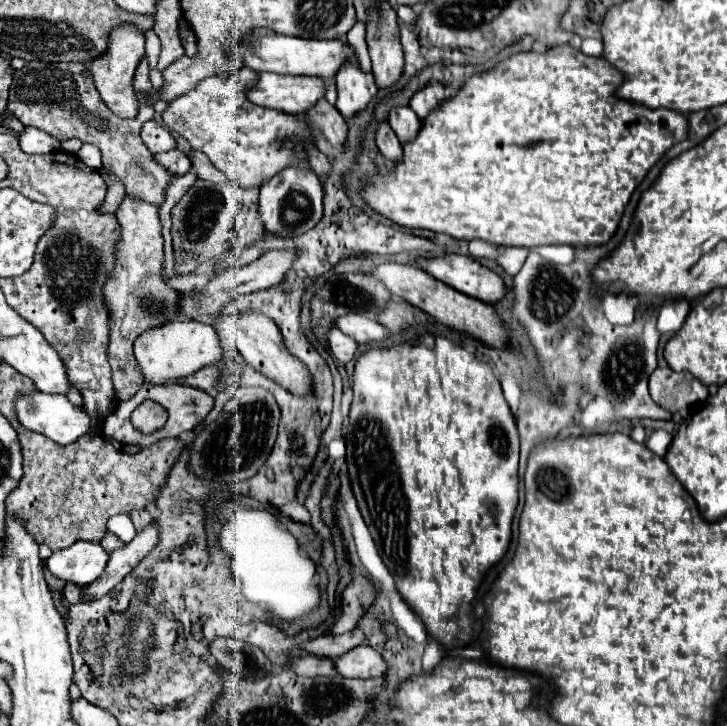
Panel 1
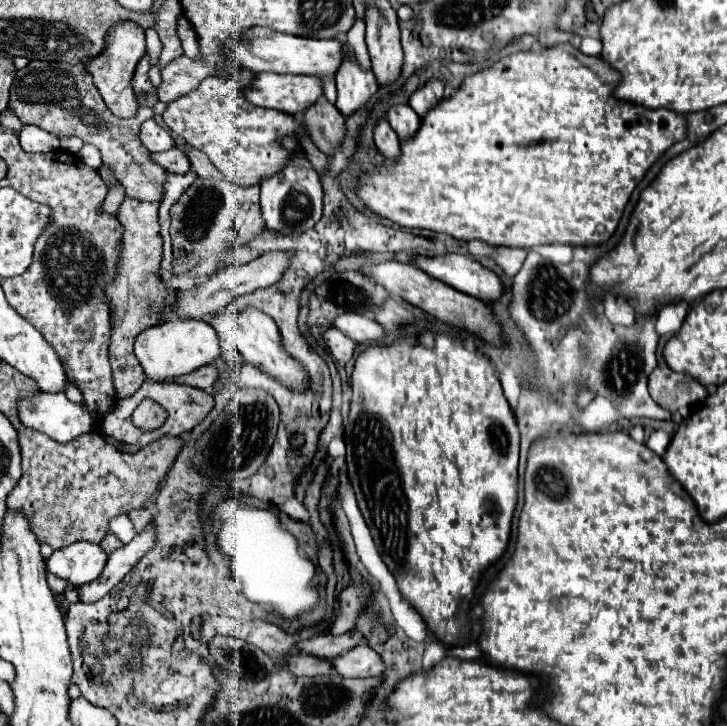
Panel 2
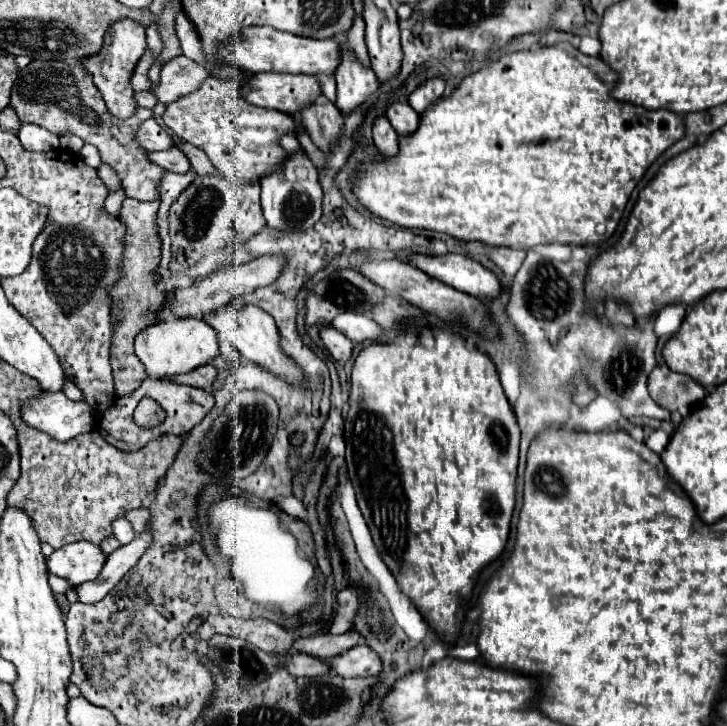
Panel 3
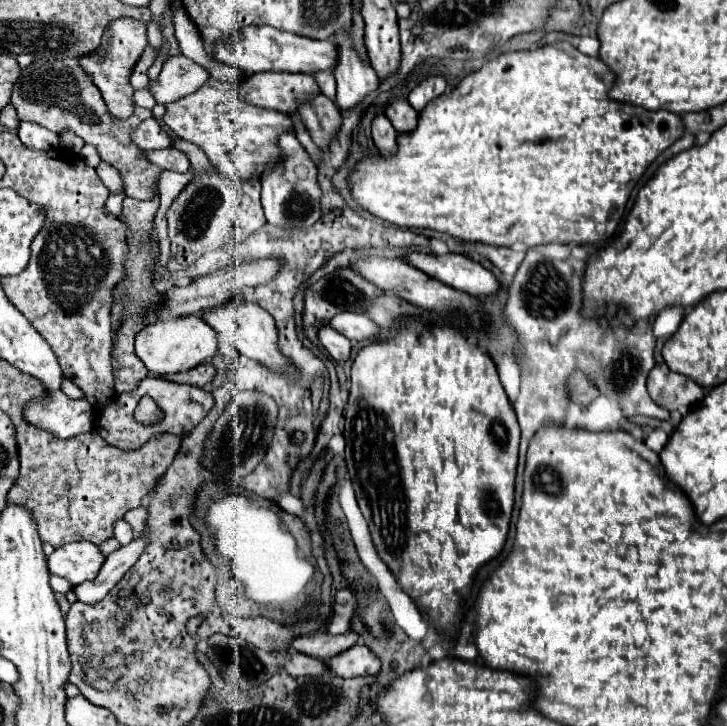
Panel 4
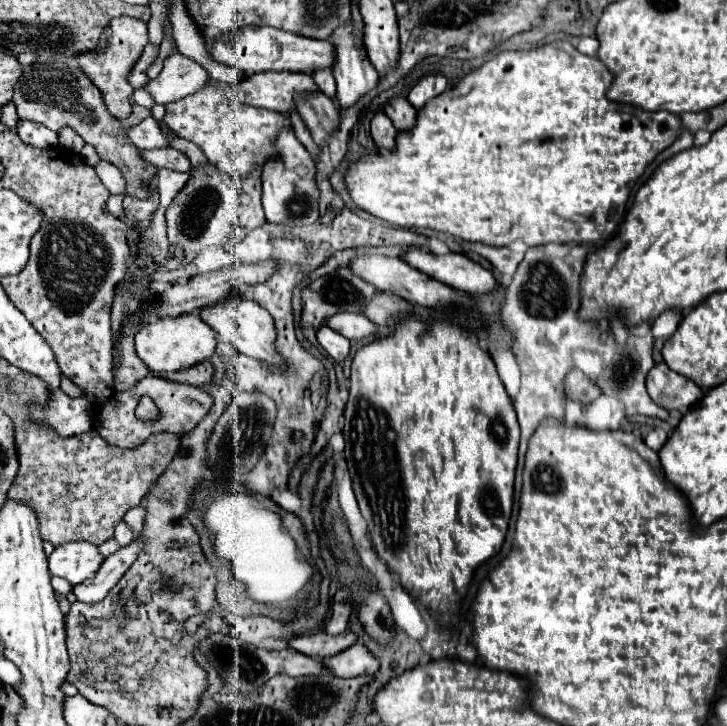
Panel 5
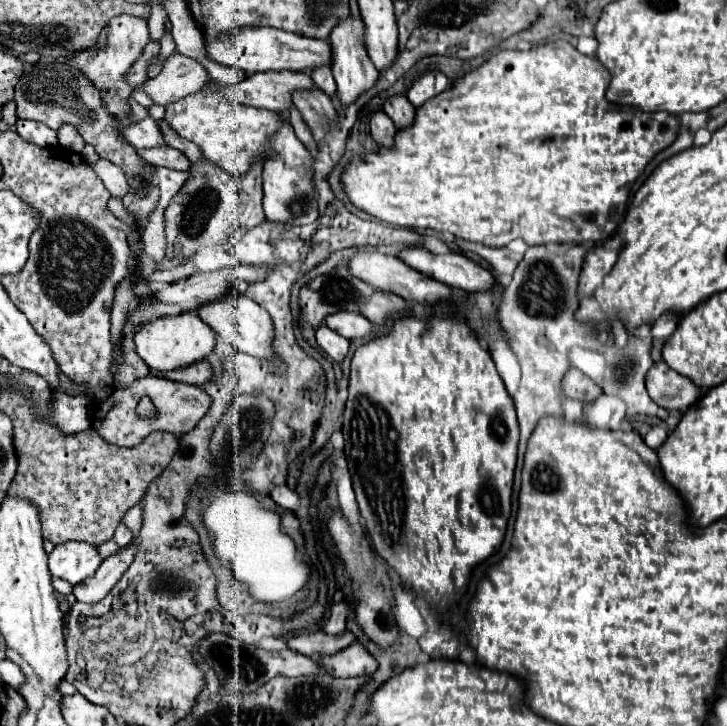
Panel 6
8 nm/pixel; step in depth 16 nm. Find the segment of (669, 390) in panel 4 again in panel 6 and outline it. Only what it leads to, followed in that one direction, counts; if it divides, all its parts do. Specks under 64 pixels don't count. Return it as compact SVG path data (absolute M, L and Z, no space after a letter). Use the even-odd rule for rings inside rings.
M656 362L650 368L646 376L646 388L650 398L666 410L684 412L702 396L700 388L692 384L692 380L668 368L666 362Z

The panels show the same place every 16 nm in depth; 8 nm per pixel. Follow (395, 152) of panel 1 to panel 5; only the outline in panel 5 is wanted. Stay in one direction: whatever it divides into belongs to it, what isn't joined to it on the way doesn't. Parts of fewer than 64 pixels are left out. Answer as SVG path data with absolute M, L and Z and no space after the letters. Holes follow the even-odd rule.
M376 114L374 118L372 118L372 138L374 138L374 142L376 142L376 146L380 148L380 150L394 150L396 148L396 128L392 126L392 122L388 120L388 116L386 114Z

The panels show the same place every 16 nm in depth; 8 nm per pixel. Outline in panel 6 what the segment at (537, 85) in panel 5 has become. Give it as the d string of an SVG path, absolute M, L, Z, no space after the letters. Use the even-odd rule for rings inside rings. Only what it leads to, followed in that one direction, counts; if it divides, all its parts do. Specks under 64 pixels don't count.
M554 40L548 44L540 44L532 50L518 52L518 50L502 50L494 54L488 62L480 68L474 68L464 78L460 78L452 88L444 90L442 94L428 100L424 106L416 110L416 120L410 128L398 130L392 148L384 148L382 154L366 152L356 156L344 170L342 182L344 188L354 202L356 208L368 212L374 218L380 218L388 224L402 226L402 228L430 228L436 232L450 232L452 236L468 242L478 242L484 246L508 246L512 240L520 238L528 246L550 244L550 242L566 242L566 244L582 244L582 242L602 242L606 240L616 226L620 224L630 190L636 178L644 172L646 164L662 152L672 140L676 140L676 132L680 130L680 118L668 112L642 112L634 110L632 106L618 106L606 100L606 90L610 84L610 72L600 64L594 56L580 54L570 42Z

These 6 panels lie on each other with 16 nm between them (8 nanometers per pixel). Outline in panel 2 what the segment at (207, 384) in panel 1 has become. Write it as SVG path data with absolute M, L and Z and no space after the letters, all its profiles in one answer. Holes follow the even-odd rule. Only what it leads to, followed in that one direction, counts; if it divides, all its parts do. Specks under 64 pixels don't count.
M204 366L198 372L192 372L188 376L178 378L180 384L194 386L194 388L200 388L200 390L206 390L206 392L212 392L216 380L218 380L218 368L216 366Z

